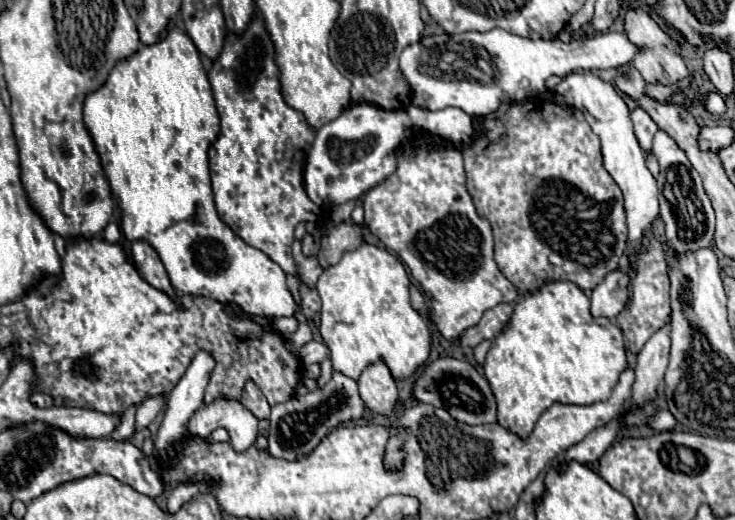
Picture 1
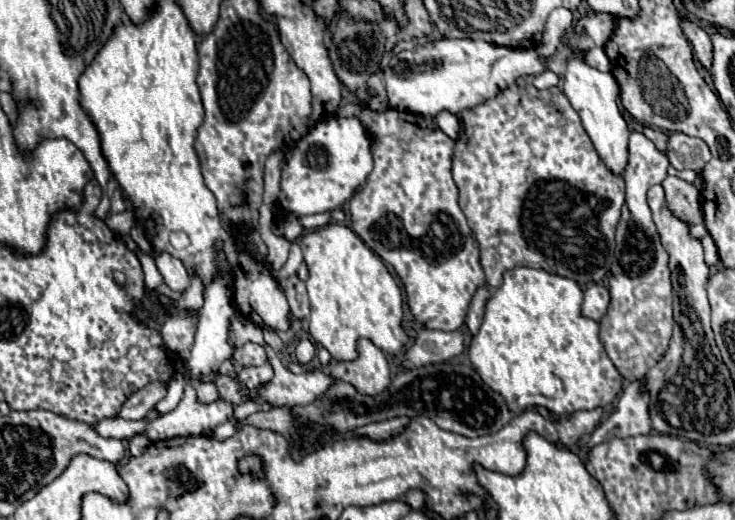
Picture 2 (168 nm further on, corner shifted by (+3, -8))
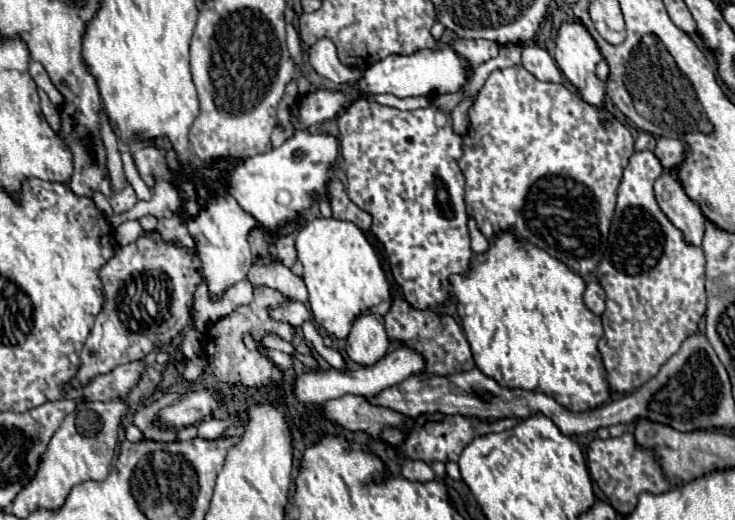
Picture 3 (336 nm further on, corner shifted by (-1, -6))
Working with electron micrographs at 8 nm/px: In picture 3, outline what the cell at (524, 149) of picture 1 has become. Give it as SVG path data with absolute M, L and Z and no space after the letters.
M514 65L508 69L496 69L490 73L490 77L486 79L484 87L480 89L472 109L470 109L470 127L468 133L464 135L464 155L460 159L460 167L462 173L466 177L466 195L468 195L468 215L476 219L478 229L490 239L492 233L504 231L508 227L514 227L518 237L530 239L536 247L548 251L550 255L554 255L556 259L560 259L562 263L566 263L574 273L578 275L588 275L592 273L606 249L606 239L608 239L608 229L610 229L610 219L614 215L614 199L616 199L616 189L618 183L622 179L622 171L630 159L630 155L634 153L634 139L630 135L630 131L614 117L610 115L606 109L598 109L594 105L588 105L586 101L582 101L576 93L568 91L564 85L560 83L544 83L538 81L530 71L526 71L522 65Z

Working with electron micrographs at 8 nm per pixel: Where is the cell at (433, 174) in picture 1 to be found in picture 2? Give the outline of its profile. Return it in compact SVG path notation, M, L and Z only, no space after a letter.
M364 105L340 107L338 117L358 115L372 137L374 169L364 187L360 187L350 199L352 231L386 263L390 263L404 283L408 305L416 321L424 323L428 329L438 331L458 331L468 315L470 301L480 287L486 287L486 277L480 265L478 241L466 223L466 217L458 205L458 189L452 179L452 147L454 141L438 129L428 117L418 117L414 113L372 111Z

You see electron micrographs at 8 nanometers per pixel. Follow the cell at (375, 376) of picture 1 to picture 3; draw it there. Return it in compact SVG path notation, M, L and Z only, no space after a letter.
M362 313L360 317L356 317L346 337L348 357L360 365L374 365L386 355L388 345L390 341L384 331L384 323L372 313Z

